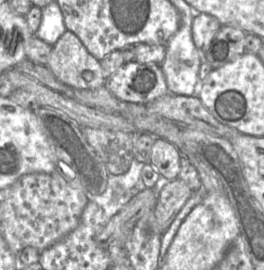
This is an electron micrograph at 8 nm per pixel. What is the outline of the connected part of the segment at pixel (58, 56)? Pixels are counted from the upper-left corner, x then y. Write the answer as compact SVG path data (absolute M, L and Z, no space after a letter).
M68 30L53 45L45 66L59 82L71 88L97 89L107 83L100 61Z

